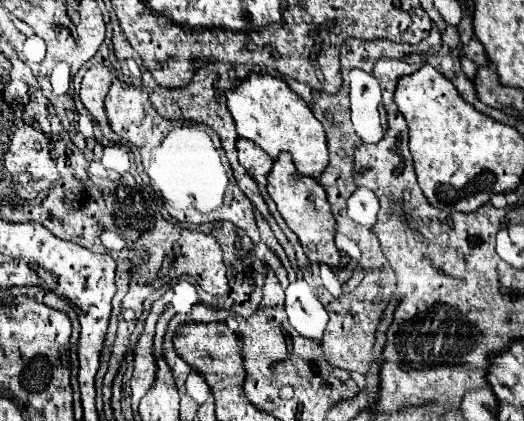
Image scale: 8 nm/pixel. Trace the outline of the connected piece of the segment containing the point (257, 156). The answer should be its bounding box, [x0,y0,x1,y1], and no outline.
[236,138,274,190]

